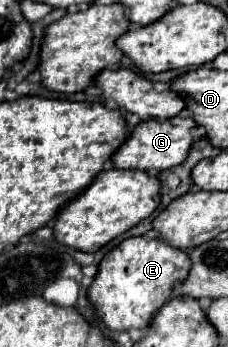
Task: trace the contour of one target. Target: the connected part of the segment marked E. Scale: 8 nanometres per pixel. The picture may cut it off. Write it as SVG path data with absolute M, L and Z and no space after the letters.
M129 237L121 241L117 247L113 247L99 263L97 275L93 283L87 289L87 301L93 305L95 315L109 327L111 331L125 331L129 327L145 329L149 325L151 315L171 297L171 287L179 281L183 281L189 273L191 261L185 251L169 247L161 239L143 239L143 237Z

